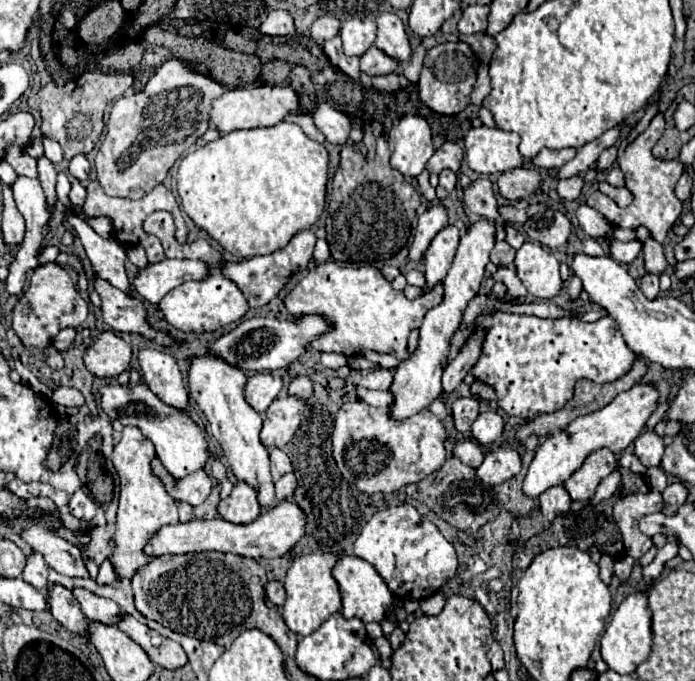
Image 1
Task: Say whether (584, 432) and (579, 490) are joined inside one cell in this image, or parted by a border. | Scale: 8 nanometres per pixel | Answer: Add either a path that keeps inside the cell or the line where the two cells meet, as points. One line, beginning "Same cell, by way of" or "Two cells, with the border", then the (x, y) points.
Two cells, with the border (564, 485), (564, 482), (582, 466), (584, 460), (592, 452), (600, 448), (609, 448), (618, 457)

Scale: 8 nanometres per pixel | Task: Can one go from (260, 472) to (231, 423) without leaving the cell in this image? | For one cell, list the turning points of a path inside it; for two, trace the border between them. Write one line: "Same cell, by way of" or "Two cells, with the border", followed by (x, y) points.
Same cell, by way of (260, 471), (244, 450)

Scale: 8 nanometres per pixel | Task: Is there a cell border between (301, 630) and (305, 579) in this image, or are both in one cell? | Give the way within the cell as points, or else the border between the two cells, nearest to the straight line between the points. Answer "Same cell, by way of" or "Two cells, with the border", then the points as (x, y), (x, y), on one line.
Same cell, by way of (299, 624), (306, 605)

